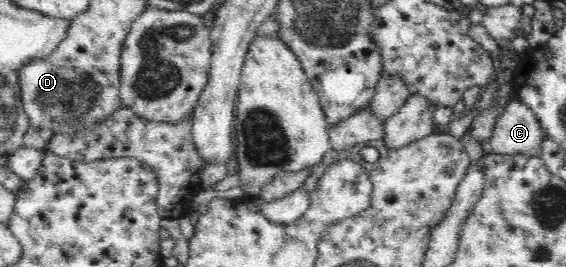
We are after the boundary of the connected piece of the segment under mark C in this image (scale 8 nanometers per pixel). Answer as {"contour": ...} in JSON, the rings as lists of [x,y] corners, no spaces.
{"contour":[[[513,95],[510,99],[510,104],[508,108],[504,110],[502,116],[495,122],[495,127],[493,130],[493,135],[491,138],[492,152],[504,156],[529,156],[529,158],[537,158],[542,154],[542,140],[546,137],[540,128],[540,123],[536,118],[536,115],[522,104]]]}

